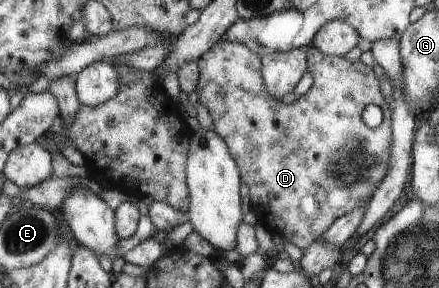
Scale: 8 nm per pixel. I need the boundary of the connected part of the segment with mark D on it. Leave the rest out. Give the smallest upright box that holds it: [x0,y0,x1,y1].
[197,39,393,251]

